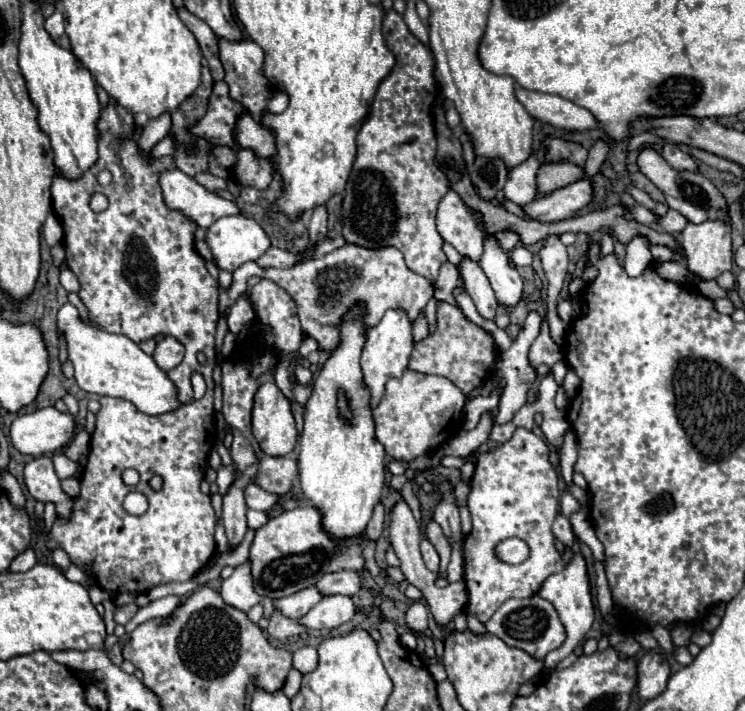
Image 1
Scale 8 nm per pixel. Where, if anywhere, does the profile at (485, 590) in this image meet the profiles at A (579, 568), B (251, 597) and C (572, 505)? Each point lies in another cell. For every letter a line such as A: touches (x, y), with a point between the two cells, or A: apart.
A: touches (550, 575)
B: apart
C: touches (558, 503)

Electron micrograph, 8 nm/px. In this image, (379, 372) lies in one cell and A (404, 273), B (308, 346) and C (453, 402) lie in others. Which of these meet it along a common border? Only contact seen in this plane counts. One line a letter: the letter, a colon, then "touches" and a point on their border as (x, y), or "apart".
A: touches (393, 308)
B: apart
C: touches (386, 383)

